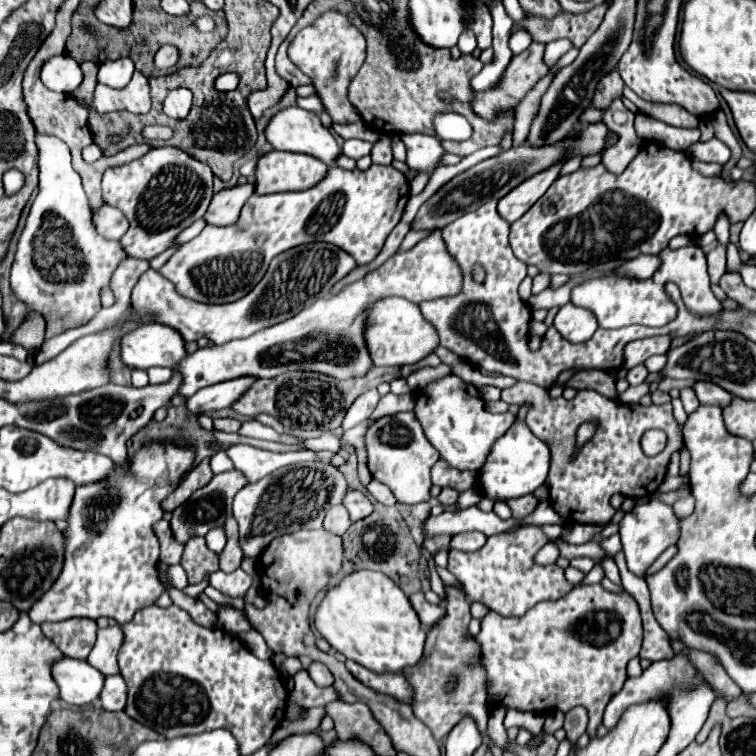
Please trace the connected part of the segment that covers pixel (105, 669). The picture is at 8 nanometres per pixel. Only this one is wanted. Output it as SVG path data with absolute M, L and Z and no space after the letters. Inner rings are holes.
M110 626L110 628L102 628L98 630L98 640L92 648L92 652L88 654L88 662L98 668L104 676L110 674L118 674L118 662L116 662L116 654L122 646L122 630L120 626Z

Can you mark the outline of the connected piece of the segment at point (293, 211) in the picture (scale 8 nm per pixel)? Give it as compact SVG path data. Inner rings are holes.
M372 164L368 170L358 170L358 168L354 168L354 170L344 170L344 168L338 168L338 166L330 166L328 172L326 172L326 176L324 176L324 180L318 182L316 186L308 188L308 190L282 192L282 194L266 194L266 196L254 194L252 200L248 200L248 202L244 204L238 222L234 222L234 224L230 224L230 226L206 226L194 240L190 240L190 242L186 242L184 246L180 246L180 248L170 256L170 260L168 260L158 272L160 272L164 278L170 278L170 282L178 288L178 294L182 294L184 298L190 298L190 300L196 300L196 302L206 302L206 304L226 304L226 302L234 302L234 300L238 300L238 298L244 298L244 296L262 280L262 276L266 274L268 264L270 264L270 260L272 260L274 256L278 256L278 254L284 252L284 250L290 250L290 248L294 248L294 246L300 246L300 244L308 244L308 242L330 242L330 244L334 244L334 246L346 250L346 252L356 260L356 264L362 266L362 264L372 262L372 260L378 256L378 252L380 252L382 246L384 246L386 236L388 236L388 234L392 232L392 228L398 224L398 220L400 220L400 216L402 216L402 212L404 212L404 208L406 208L406 202L408 202L408 180L404 178L402 172L398 172L398 170L392 168L392 166L378 166L378 164Z

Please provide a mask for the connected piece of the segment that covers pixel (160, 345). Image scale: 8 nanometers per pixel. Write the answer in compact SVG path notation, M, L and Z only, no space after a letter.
M146 324L128 332L120 344L120 360L130 368L174 368L186 356L182 336L162 324Z

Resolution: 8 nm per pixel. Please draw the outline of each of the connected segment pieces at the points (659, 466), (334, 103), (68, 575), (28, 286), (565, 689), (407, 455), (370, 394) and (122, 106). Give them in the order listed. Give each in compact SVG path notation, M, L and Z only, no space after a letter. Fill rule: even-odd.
M516 382L512 388L502 390L502 400L506 404L516 404L528 406L528 414L526 414L526 424L530 426L530 430L534 432L534 436L538 436L540 440L548 440L550 444L550 480L548 480L548 488L550 488L550 502L554 510L562 516L563 519L581 524L606 524L610 522L610 518L614 516L614 508L610 506L610 496L612 494L622 494L622 496L630 496L630 498L642 498L642 496L650 496L658 490L658 486L662 484L666 470L668 470L668 462L674 450L680 448L682 442L682 432L672 416L672 404L662 404L662 406L642 406L642 404L622 404L618 400L610 400L594 390L580 390L572 400L566 398L550 398L550 394L534 384L526 384L526 382ZM584 422L596 422L596 432L594 436L578 450L578 454L574 454L576 450L576 430L580 424ZM650 428L658 428L664 430L668 434L668 444L664 448L662 454L658 456L644 456L642 448L640 448L640 436L650 430Z
M338 10L320 14L310 26L302 28L288 48L290 60L312 80L316 96L322 100L324 110L336 124L350 124L360 120L358 110L348 100L348 84L356 76L362 60L366 58L366 40L362 32Z
M158 442L140 446L134 456L128 460L128 468L114 466L114 472L106 480L98 480L94 484L76 486L74 500L70 506L70 516L66 518L64 534L64 566L58 580L46 590L40 600L30 608L30 620L34 624L42 622L60 622L66 618L114 618L118 624L126 624L132 616L144 608L154 604L154 600L164 592L158 580L158 560L160 560L160 542L154 534L154 524L162 520L162 500L170 496L170 492L186 478L192 470L196 452L192 448L174 444L174 442Z
M36 132L36 148L40 170L38 196L18 238L10 284L24 304L46 316L46 338L52 338L68 328L86 324L102 308L100 288L110 284L112 272L126 254L118 242L96 234L80 176L70 164L68 146L56 136Z
M582 584L556 602L538 602L520 618L504 618L496 612L488 612L482 618L482 630L476 642L480 646L480 664L486 670L488 710L496 706L528 712L546 712L554 708L566 714L574 706L584 706L588 710L588 732L596 736L596 726L602 722L606 704L620 692L628 678L628 660L640 652L642 622L638 604L630 594L612 594L600 584Z
M400 412L376 420L366 434L368 468L374 478L384 482L402 504L418 504L430 498L430 468L440 458L438 450L428 444L414 412Z
M368 390L368 392L364 392L362 396L358 396L358 398L354 400L354 404L350 406L350 410L346 412L346 418L344 418L344 422L342 422L342 428L348 430L348 428L364 422L364 420L374 412L378 400L380 400L378 390Z
M134 72L130 84L122 90L112 90L98 83L94 91L92 108L99 114L118 110L146 114L150 110L148 78L142 72Z

